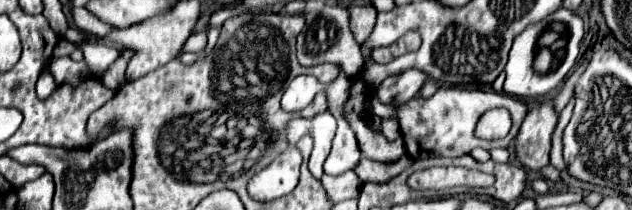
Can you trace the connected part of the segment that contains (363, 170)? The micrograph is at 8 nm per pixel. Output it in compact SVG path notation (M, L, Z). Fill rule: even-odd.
M402 155L398 161L392 161L392 163L360 159L360 163L356 165L354 173L362 181L386 181L386 179L392 179L394 175L402 173L402 169L408 169L410 165L412 165L412 157L410 155Z

